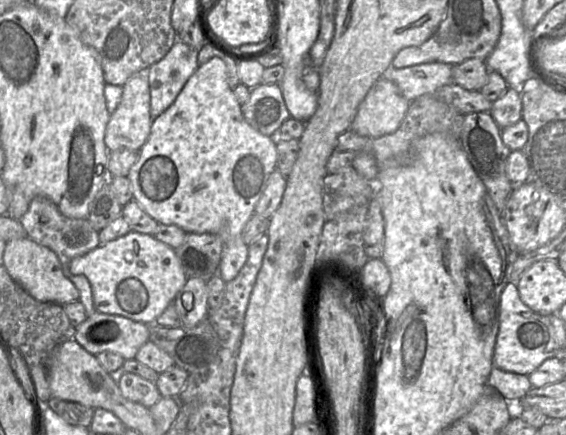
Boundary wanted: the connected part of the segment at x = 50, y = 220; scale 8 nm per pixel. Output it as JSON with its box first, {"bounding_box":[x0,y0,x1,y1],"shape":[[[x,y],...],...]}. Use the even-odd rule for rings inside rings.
{"bounding_box":[19,196,100,316],"shape":[[[35,196],[24,215],[19,219],[26,236],[34,242],[49,248],[58,257],[61,269],[67,277],[79,290],[79,301],[84,305],[87,316],[96,312],[92,296],[92,288],[86,276],[73,274],[70,271],[70,261],[76,257],[96,248],[100,244],[99,232],[95,230],[87,218],[69,218],[62,215],[57,206],[49,199],[42,196]]]}

